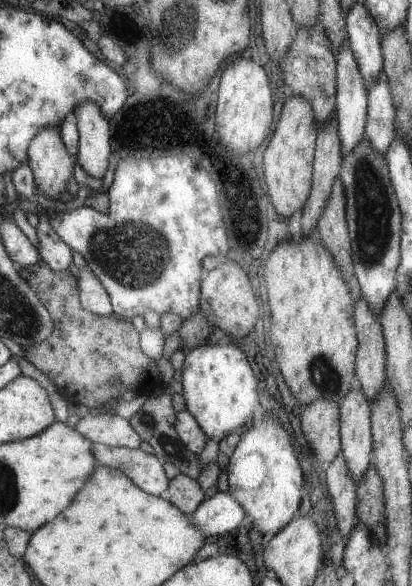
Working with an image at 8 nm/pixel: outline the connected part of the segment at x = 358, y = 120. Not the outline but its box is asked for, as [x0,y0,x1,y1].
[334,44,365,155]

